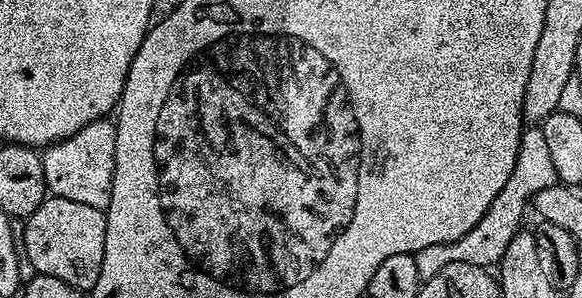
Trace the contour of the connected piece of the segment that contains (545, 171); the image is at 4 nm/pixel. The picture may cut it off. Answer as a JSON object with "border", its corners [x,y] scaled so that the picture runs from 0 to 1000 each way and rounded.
{"border":[[[899,433],[893,510],[887,523],[887,564],[880,564],[880,591],[873,591],[873,617],[866,617],[866,631],[859,631],[859,644],[852,658],[852,671],[845,671],[838,711],[832,711],[832,725],[825,725],[825,752],[818,752],[818,765],[811,765],[811,779],[790,792],[790,805],[777,805],[770,819],[741,819],[735,832],[722,832],[710,852],[715,872],[715,913],[722,913],[722,926],[730,940],[749,926],[749,913],[770,899],[770,886],[854,896],[856,879],[866,859],[866,842],[873,836],[880,792],[887,792],[892,772],[899,768],[897,728],[904,711],[907,718],[912,668],[930,634],[942,631],[959,607],[931,433]]]}

